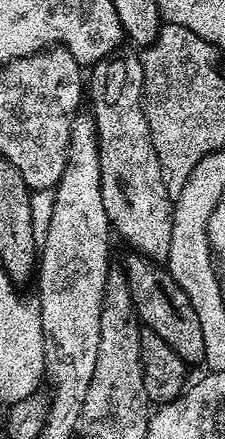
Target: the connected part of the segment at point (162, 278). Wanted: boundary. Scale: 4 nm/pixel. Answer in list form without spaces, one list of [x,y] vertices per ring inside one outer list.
[[[132,254],[128,261],[122,264],[132,301],[136,307],[136,314],[145,329],[158,334],[189,366],[198,365],[206,354],[206,341],[202,338],[202,322],[198,322],[198,314],[194,314],[194,306],[190,306],[190,298],[186,298],[182,286],[174,282],[167,267],[157,261],[147,260],[145,256]]]

